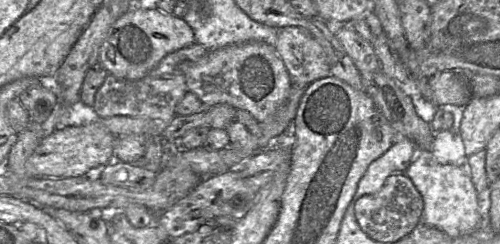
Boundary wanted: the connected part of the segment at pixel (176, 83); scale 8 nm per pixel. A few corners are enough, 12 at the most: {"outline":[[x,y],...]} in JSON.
{"outline":[[194,42],[139,80],[108,74],[95,95],[101,118],[169,122],[189,91],[178,66],[208,50]]}

